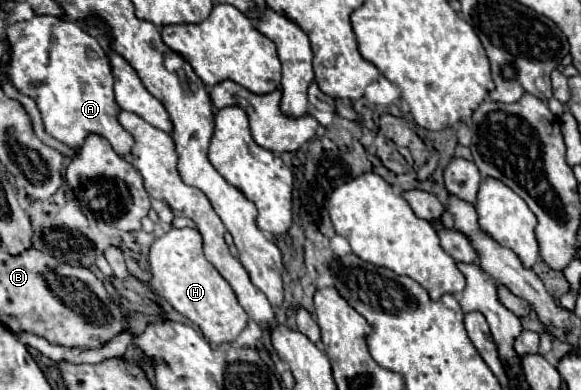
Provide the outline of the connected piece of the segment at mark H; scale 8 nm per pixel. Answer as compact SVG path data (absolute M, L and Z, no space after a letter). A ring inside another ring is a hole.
M170 229L150 247L150 267L164 289L164 299L184 317L200 327L212 345L232 343L248 325L232 287L202 253L202 235L196 229Z

